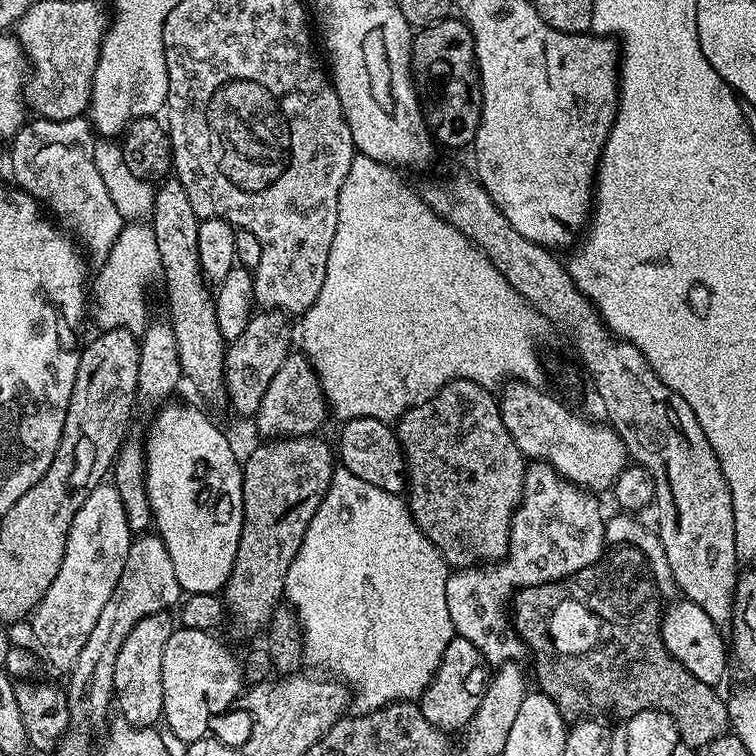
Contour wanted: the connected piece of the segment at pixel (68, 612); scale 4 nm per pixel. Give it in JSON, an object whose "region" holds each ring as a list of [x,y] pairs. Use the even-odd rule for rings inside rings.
{"region":[[[102,482],[74,514],[58,578],[50,582],[50,590],[46,590],[30,617],[32,632],[54,667],[71,669],[78,658],[122,575],[133,539],[118,490],[112,482]]]}

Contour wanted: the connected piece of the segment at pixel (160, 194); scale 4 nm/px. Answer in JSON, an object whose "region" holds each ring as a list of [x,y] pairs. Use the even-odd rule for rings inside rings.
{"region":[[[168,178],[155,189],[152,197],[150,225],[157,238],[164,292],[168,295],[167,319],[172,325],[177,343],[178,362],[183,379],[196,387],[196,392],[212,404],[225,403],[224,353],[226,341],[218,326],[214,292],[206,283],[198,262],[198,226],[200,220],[186,198],[182,182]]]}

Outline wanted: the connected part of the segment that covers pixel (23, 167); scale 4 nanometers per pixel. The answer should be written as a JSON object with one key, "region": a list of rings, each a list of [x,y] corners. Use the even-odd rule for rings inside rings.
{"region":[[[84,116],[69,120],[32,118],[10,140],[15,187],[33,196],[65,229],[72,228],[71,235],[84,243],[97,262],[103,262],[126,225],[126,217],[114,206],[102,174],[98,174],[94,162],[96,142],[94,129]]]}

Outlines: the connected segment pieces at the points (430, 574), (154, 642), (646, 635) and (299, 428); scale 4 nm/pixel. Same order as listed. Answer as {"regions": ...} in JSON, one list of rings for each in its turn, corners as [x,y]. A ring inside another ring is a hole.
{"regions":[[[[343,466],[337,467],[333,471],[332,481],[322,502],[314,516],[310,518],[310,524],[306,526],[300,549],[290,562],[288,573],[284,579],[284,596],[287,603],[294,609],[297,620],[300,621],[303,663],[305,665],[313,664],[314,667],[324,671],[321,673],[331,674],[343,681],[350,689],[350,700],[354,708],[356,704],[355,711],[357,713],[373,712],[375,708],[381,708],[387,704],[397,704],[399,700],[419,701],[420,695],[424,693],[426,686],[434,678],[434,674],[438,670],[438,662],[454,635],[454,629],[450,622],[450,606],[446,606],[446,582],[449,571],[448,561],[433,546],[430,538],[426,538],[426,534],[422,534],[422,530],[414,522],[412,511],[397,493],[378,490],[378,486],[370,486],[370,482],[362,482],[362,478],[354,478],[354,474],[350,474]]],[[[167,611],[142,618],[130,630],[114,663],[114,704],[120,707],[120,720],[134,728],[151,728],[161,723],[164,714],[162,702],[162,654],[174,631],[174,620]]],[[[629,543],[618,544],[609,547],[596,563],[578,570],[573,576],[566,576],[562,580],[551,580],[548,584],[535,584],[529,588],[519,589],[511,601],[510,612],[514,617],[514,627],[520,639],[530,649],[531,655],[532,652],[536,655],[536,680],[540,683],[537,685],[552,699],[554,706],[558,706],[565,721],[575,722],[589,714],[604,714],[600,712],[613,712],[616,716],[627,718],[642,710],[662,710],[666,714],[670,714],[670,718],[674,718],[674,722],[678,726],[680,743],[702,750],[714,738],[723,736],[729,731],[728,706],[725,697],[723,695],[720,697],[713,685],[694,678],[694,674],[690,674],[690,670],[686,670],[686,666],[682,666],[682,662],[675,660],[670,654],[670,650],[666,650],[666,642],[662,642],[660,633],[662,603],[660,604],[659,598],[656,597],[656,585],[658,585],[657,581],[648,569],[648,560],[643,556],[642,550]]],[[[292,352],[267,386],[256,411],[254,423],[264,438],[311,435],[320,430],[318,428],[324,420],[324,412],[326,416],[324,392],[312,364],[303,353]]]]}

